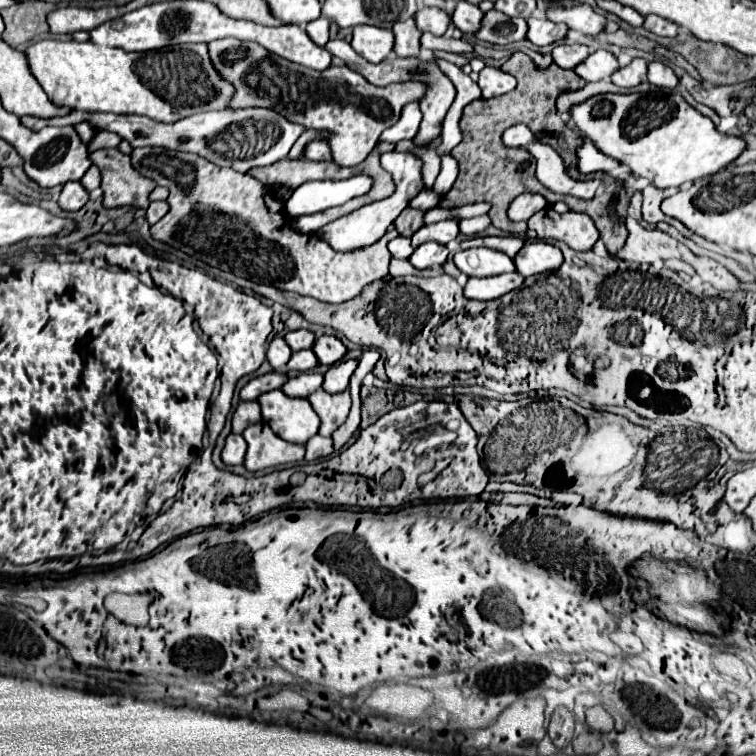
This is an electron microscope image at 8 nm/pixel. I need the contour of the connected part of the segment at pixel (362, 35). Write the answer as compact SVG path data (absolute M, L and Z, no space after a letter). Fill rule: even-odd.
M357 25L353 29L351 47L355 49L355 53L365 57L367 61L379 63L393 49L393 31L373 27L373 25Z

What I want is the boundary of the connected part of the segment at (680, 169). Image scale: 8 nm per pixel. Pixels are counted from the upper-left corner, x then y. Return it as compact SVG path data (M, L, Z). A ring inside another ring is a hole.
M661 89L631 95L611 95L611 93L597 95L573 107L571 119L585 137L591 137L595 141L599 151L629 165L635 175L651 179L653 185L659 189L681 187L683 183L695 183L707 175L715 175L717 171L723 171L727 165L731 165L747 149L747 143L741 137L719 133L713 121L701 115L695 107L691 107L679 93L669 93ZM605 107L611 107L611 113L607 117Z

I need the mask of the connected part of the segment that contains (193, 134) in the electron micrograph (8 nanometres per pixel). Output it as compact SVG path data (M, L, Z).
M245 107L245 109L225 109L211 113L197 113L175 123L159 123L141 115L113 115L113 113L85 113L73 111L67 117L37 119L21 117L21 123L31 131L41 131L47 125L75 125L79 121L89 121L99 131L113 131L121 135L131 147L165 147L185 153L195 153L215 163L217 167L231 167L239 173L249 173L253 167L267 167L287 157L297 137L303 133L303 125L291 123L277 115L277 111L265 107Z

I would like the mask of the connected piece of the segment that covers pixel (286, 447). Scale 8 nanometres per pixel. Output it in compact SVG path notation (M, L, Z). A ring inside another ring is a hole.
M255 423L243 431L247 441L247 455L245 455L245 469L247 471L263 471L267 467L297 463L305 455L303 445L295 445L277 437L267 423Z

